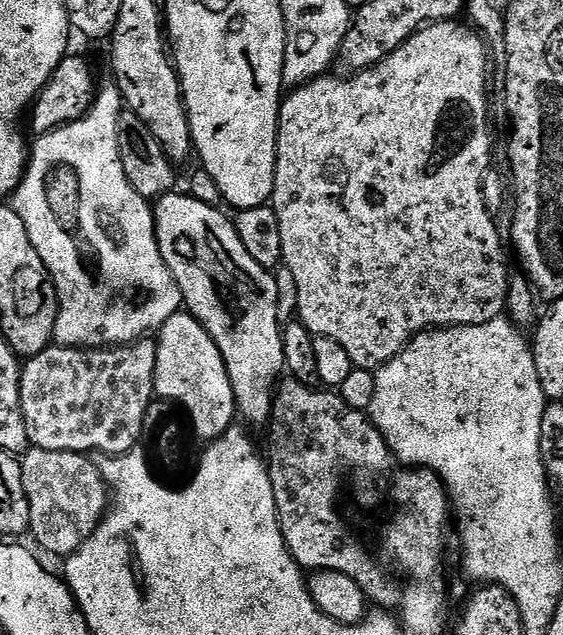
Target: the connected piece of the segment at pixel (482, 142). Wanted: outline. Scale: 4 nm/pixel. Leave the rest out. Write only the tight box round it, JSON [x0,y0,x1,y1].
[272,20,511,372]

